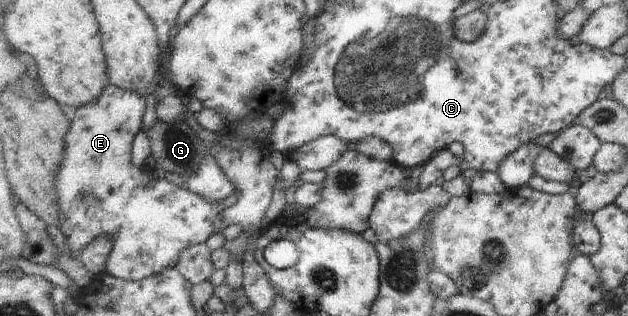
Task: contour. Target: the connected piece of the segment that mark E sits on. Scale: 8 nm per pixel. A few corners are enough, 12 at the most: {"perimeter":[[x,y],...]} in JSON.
{"perimeter":[[143,95],[70,111],[55,181],[67,252],[111,237],[143,280],[226,228],[131,163]]}

